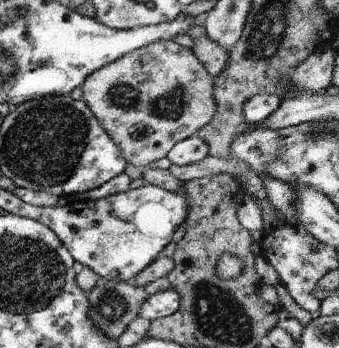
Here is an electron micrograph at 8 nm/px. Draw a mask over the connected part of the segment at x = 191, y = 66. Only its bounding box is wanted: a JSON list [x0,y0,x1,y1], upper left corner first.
[81,41,216,170]

